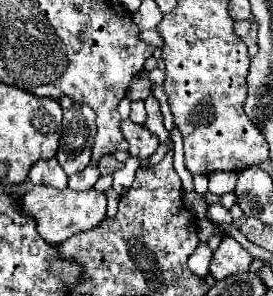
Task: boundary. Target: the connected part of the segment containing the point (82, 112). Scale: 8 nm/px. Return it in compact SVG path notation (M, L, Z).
M73 104L71 110L63 112L63 130L59 140L57 162L63 166L67 176L81 172L91 158L91 146L95 136L95 114L85 104Z

